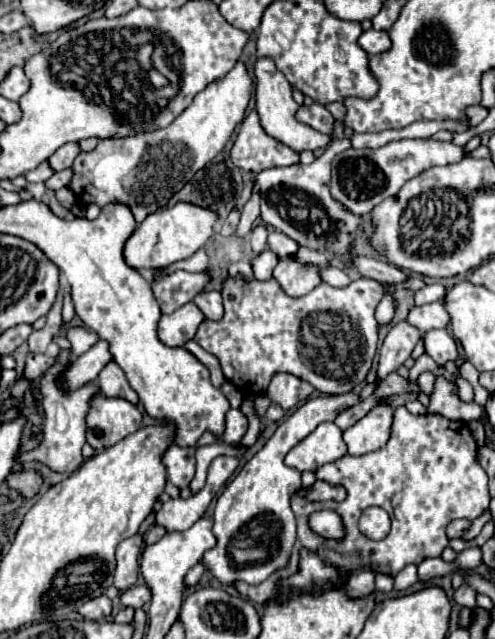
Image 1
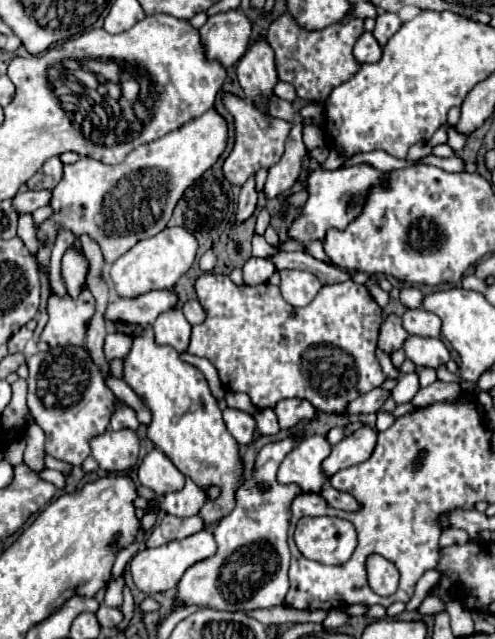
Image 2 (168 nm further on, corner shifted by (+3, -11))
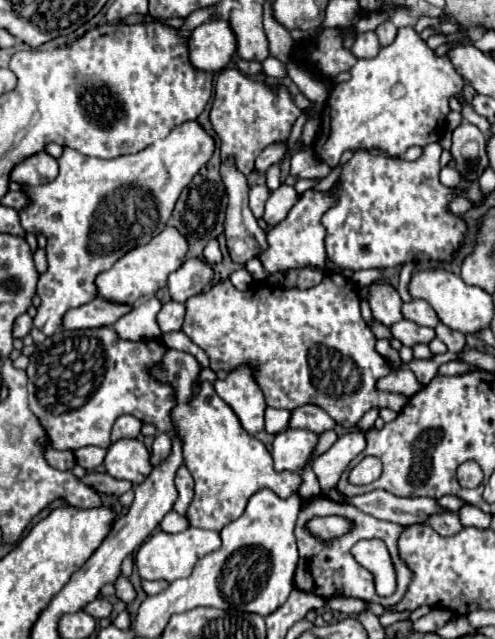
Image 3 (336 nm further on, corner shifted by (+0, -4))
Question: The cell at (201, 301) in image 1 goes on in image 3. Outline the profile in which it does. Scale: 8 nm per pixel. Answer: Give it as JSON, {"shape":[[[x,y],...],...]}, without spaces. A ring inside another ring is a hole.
{"shape":[[[195,258],[185,260],[183,266],[169,276],[167,286],[171,298],[175,302],[185,304],[191,296],[199,294],[211,282],[211,276],[213,276],[213,268],[203,260],[195,260]]]}

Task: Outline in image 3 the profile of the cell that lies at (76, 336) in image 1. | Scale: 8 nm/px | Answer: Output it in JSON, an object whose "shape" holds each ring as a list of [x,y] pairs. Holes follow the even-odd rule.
{"shape":[[[191,120],[187,124],[181,124],[179,128],[173,128],[167,138],[153,142],[141,152],[117,156],[111,160],[91,158],[65,148],[59,158],[59,176],[51,184],[35,188],[23,186],[23,190],[31,198],[31,204],[19,212],[21,226],[33,234],[43,234],[47,238],[47,272],[41,274],[37,284],[41,306],[37,308],[37,316],[33,318],[35,328],[39,328],[45,336],[53,336],[61,328],[63,316],[71,308],[95,300],[99,296],[95,286],[97,274],[109,270],[123,254],[141,244],[147,244],[165,228],[165,222],[171,216],[181,190],[193,180],[203,164],[207,164],[213,152],[213,136],[197,120]]]}

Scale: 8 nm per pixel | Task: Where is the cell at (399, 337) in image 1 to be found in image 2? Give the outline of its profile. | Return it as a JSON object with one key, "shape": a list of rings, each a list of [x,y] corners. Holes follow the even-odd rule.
{"shape":[[[388,315],[380,325],[378,347],[384,349],[386,353],[392,353],[394,349],[402,349],[406,339],[408,339],[408,333],[402,327],[402,319],[398,315]]]}

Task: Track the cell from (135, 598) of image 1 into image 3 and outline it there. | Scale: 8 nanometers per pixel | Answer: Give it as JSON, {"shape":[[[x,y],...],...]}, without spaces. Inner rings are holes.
{"shape":[[[95,598],[93,602],[89,602],[83,610],[87,614],[91,614],[95,620],[101,620],[101,618],[107,618],[111,614],[111,602],[107,598]]]}

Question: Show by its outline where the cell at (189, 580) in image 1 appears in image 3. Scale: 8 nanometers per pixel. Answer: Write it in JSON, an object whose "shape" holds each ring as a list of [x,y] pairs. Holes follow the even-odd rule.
{"shape":[[[119,576],[117,578],[117,582],[115,582],[115,588],[117,588],[117,598],[119,600],[123,600],[125,604],[129,604],[129,602],[133,602],[135,598],[137,598],[137,594],[135,594],[135,590],[133,590],[133,586],[131,586],[131,582],[127,580],[127,578],[123,578],[123,576]]]}

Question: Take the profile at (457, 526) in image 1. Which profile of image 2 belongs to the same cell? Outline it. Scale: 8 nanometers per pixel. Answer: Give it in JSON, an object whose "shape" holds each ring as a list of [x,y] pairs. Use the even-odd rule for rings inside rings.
{"shape":[[[444,529],[440,535],[440,547],[464,545],[464,543],[468,543],[468,533],[460,531],[460,529]]]}

